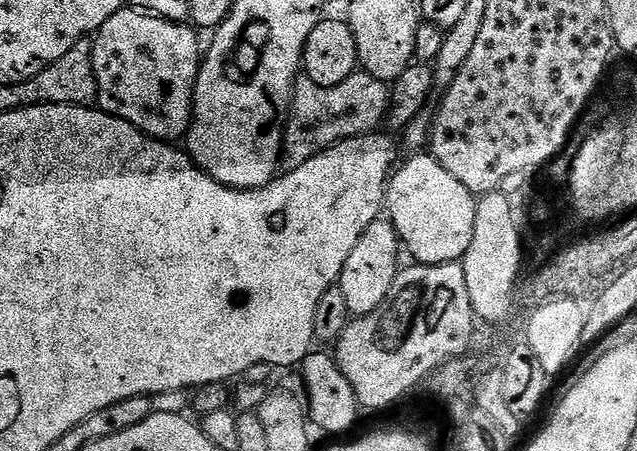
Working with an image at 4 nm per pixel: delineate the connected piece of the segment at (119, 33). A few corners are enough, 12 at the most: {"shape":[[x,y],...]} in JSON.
{"shape":[[131,6],[92,40],[100,111],[183,141],[202,44]]}

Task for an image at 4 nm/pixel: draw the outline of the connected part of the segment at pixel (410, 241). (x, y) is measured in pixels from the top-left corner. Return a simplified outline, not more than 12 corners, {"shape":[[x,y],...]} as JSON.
{"shape":[[426,152],[395,169],[386,212],[422,265],[457,263],[477,197]]}

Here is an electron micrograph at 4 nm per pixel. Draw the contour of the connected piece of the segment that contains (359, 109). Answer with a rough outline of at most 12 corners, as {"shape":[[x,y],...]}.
{"shape":[[357,70],[336,88],[297,79],[289,165],[385,123],[390,88]]}

